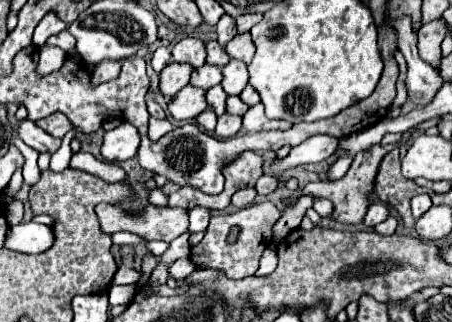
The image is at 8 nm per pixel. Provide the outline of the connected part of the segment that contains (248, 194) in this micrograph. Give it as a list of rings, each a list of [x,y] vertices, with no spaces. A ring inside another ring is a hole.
[[[243,188],[236,192],[231,199],[231,204],[242,209],[253,203],[257,192],[255,188]]]

